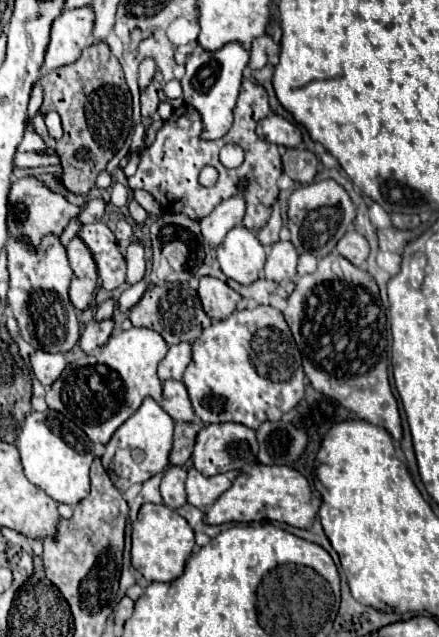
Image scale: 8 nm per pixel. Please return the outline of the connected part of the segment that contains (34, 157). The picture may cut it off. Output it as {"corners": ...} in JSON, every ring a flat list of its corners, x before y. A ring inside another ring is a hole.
{"corners":[[19,152,15,153,13,163,19,168,42,167,49,165,60,165,57,156,39,155,35,152]]}

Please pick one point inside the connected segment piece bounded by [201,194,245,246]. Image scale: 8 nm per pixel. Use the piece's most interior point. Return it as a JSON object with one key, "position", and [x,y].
{"position":[230,213]}

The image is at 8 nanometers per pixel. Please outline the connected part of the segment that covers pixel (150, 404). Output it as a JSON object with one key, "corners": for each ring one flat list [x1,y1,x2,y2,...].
{"corners":[[145,398,139,410,115,430,109,444,105,446,105,454,101,456,101,460,105,470,111,474,115,486,121,492,125,492,129,486,137,482,143,484,169,466,171,440,173,440,173,418,153,398]]}

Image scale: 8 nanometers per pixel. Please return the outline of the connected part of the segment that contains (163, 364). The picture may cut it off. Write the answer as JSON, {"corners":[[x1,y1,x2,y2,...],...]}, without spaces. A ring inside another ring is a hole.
{"corners":[[179,342,169,348,165,358,159,362,159,378,161,380,181,380,187,364,191,362,191,344]]}

